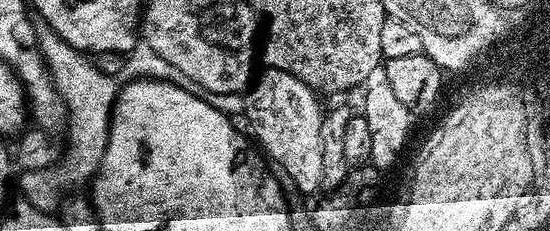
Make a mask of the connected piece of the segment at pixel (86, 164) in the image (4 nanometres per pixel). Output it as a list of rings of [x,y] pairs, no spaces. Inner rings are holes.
[[[43,21],[33,24],[37,34],[37,48],[41,50],[41,60],[49,70],[51,81],[65,102],[67,128],[69,127],[69,152],[54,167],[43,171],[24,171],[21,176],[21,195],[37,211],[53,211],[61,199],[61,191],[69,191],[80,183],[88,184],[97,174],[107,141],[109,140],[109,121],[113,118],[113,104],[117,102],[119,83],[116,78],[99,73],[94,60],[88,54],[77,51],[63,37],[59,37]]]

